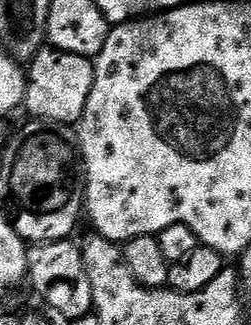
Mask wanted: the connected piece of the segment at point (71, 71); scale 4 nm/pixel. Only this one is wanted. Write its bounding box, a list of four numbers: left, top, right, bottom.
[24,45,94,124]

